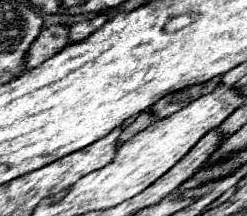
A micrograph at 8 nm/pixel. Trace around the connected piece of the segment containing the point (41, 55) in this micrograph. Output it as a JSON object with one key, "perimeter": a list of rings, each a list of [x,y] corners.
{"perimeter":[[[51,25],[43,27],[39,37],[29,45],[29,51],[25,53],[25,71],[35,69],[49,57],[53,57],[57,51],[61,51],[67,45],[67,27],[65,25]]]}

